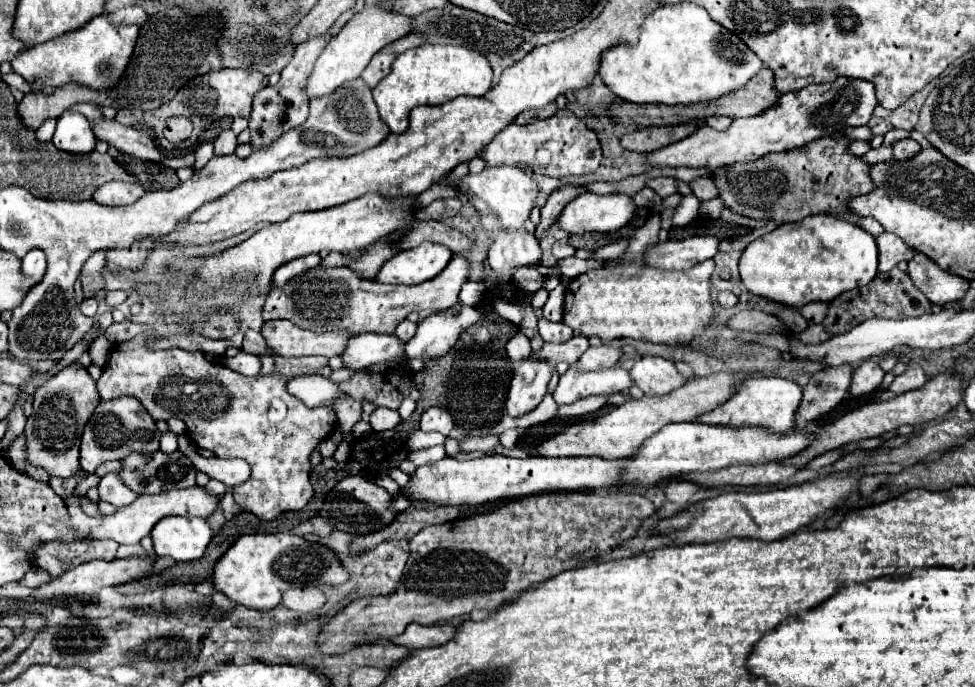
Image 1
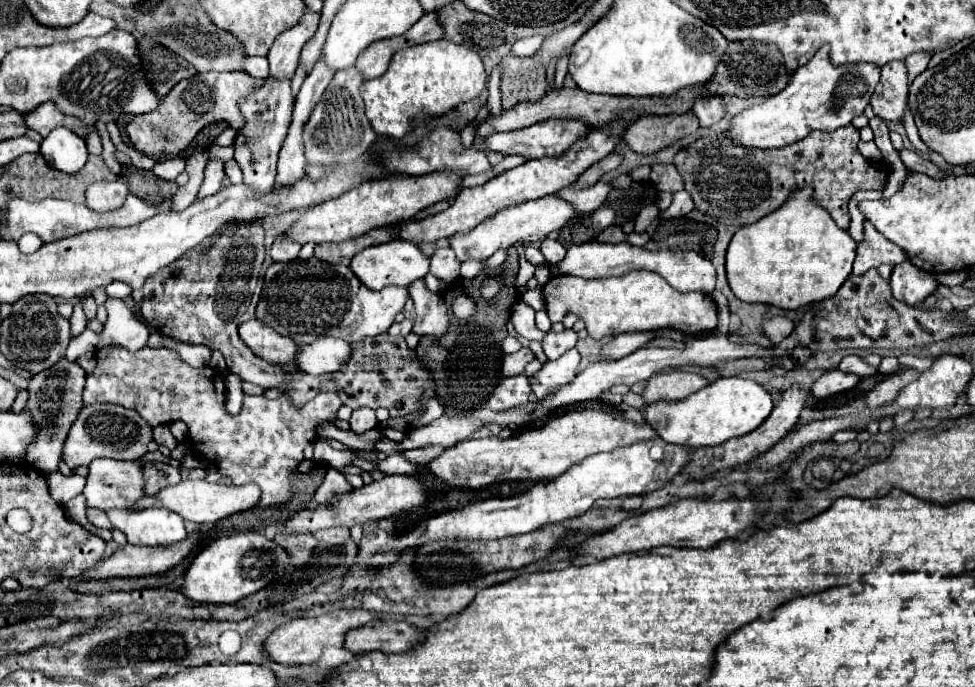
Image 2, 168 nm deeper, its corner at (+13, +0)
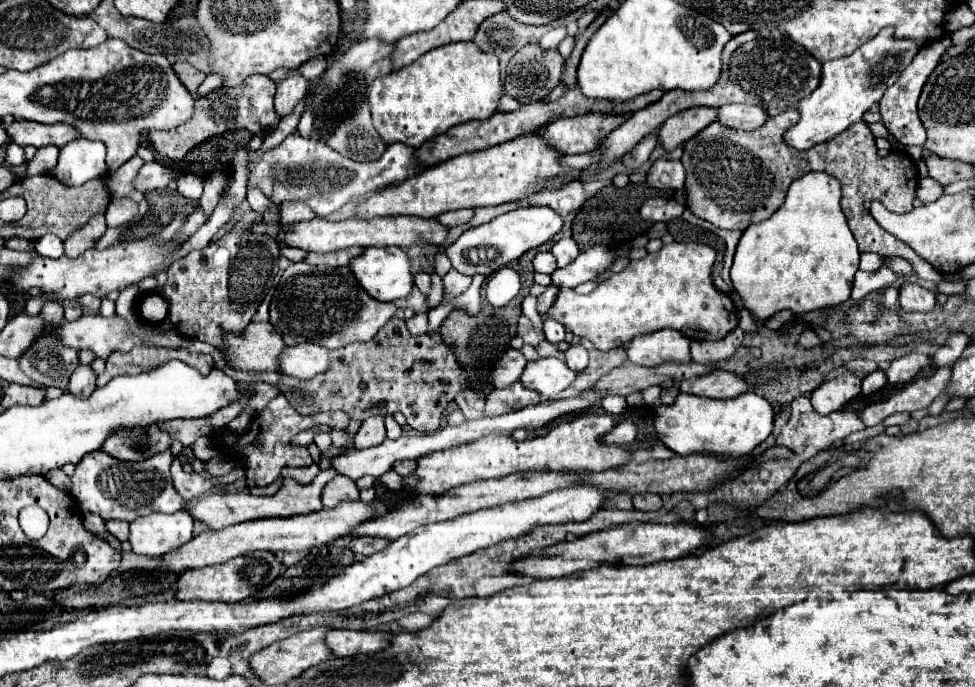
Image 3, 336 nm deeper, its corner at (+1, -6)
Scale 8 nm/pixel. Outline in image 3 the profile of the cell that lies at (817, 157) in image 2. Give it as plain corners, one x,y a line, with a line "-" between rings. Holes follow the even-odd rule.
787,110
775,118
769,118
757,130
733,130
719,122
709,124
703,132
695,134
683,146
681,164
687,170
685,192
687,208
711,222
717,228
745,230
751,224
763,222
785,202
785,194
797,178
809,172
827,172
841,182
841,208
849,222
849,228
859,244
859,252
875,252
879,256
901,256
911,262
913,274
929,282
941,282
943,276
915,254
905,242
887,234
869,212
865,212
867,200
879,200
893,212
909,212
913,208
917,190
917,168
907,152
889,152
881,158
877,154
875,138
865,122
853,124
847,132
841,132
829,142
823,142
811,150
797,152
783,142
783,132
799,121
797,110

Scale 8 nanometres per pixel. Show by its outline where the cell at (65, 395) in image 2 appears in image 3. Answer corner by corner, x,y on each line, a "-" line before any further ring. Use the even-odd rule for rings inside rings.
79,364
75,368
75,372
71,374
71,380
69,380
69,386
67,386
67,392
73,394
73,396
81,396
81,398
87,398
93,394
93,390
97,388
95,386
95,372
91,370
91,366
83,366

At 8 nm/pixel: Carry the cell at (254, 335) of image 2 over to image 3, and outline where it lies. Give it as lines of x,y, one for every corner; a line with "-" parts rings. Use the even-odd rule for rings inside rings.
251,322
243,336
227,336
229,354
227,364
237,370
279,370
279,356
283,354
283,338
275,332
269,322

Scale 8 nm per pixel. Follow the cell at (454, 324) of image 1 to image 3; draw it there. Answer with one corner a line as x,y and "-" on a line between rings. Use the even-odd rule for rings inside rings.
419,270
415,274
415,286
423,292
423,296
429,296
429,292
431,292
431,276
427,272

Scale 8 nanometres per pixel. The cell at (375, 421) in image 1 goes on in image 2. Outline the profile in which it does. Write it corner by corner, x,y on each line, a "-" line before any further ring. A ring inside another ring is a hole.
357,408
357,410
353,410
353,416
351,416
349,424
351,424
351,430
355,434
363,434
363,432
375,428
377,426
375,410
371,410
371,408

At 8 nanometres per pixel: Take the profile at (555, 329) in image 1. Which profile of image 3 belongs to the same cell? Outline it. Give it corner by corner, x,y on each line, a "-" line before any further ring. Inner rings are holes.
583,344
569,346
569,350
565,350
565,362
571,370
581,372
587,366
587,348

